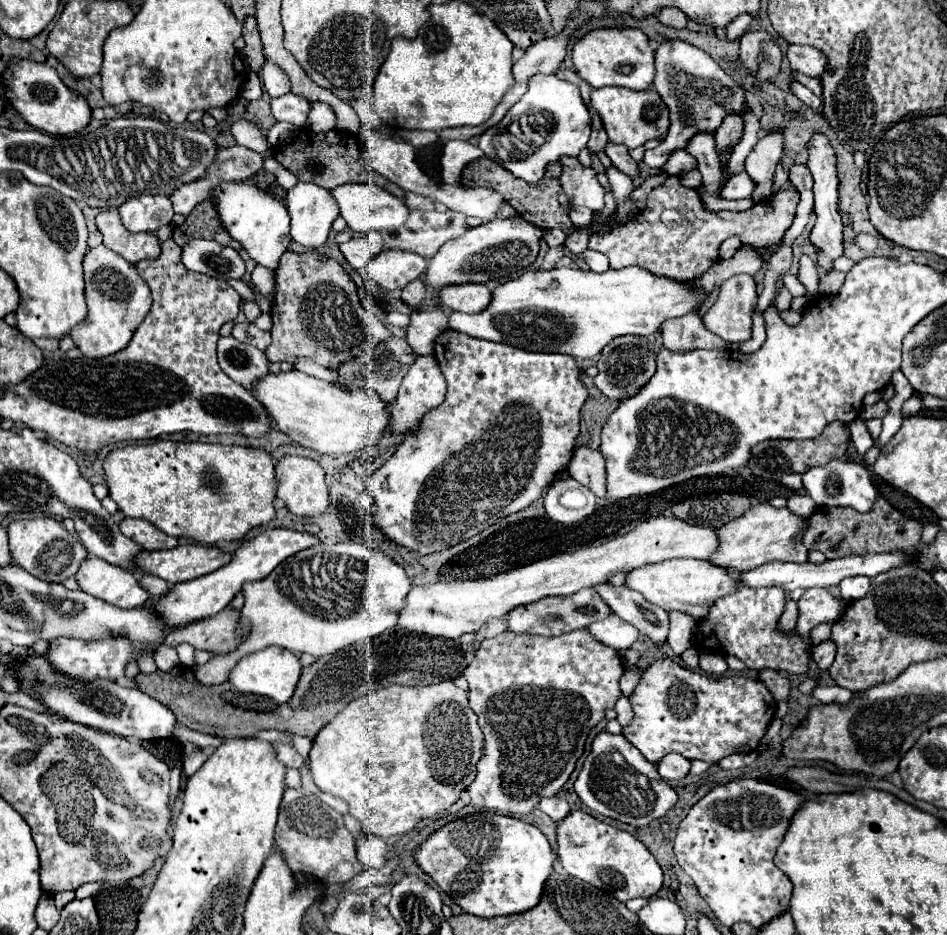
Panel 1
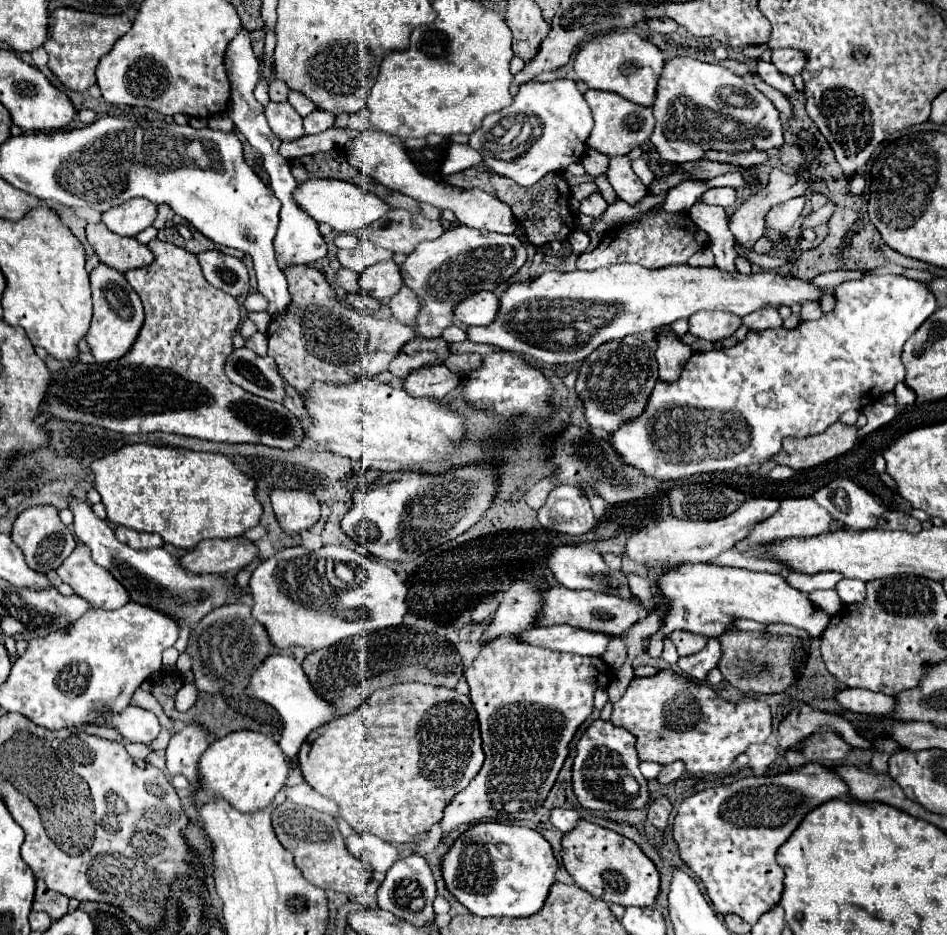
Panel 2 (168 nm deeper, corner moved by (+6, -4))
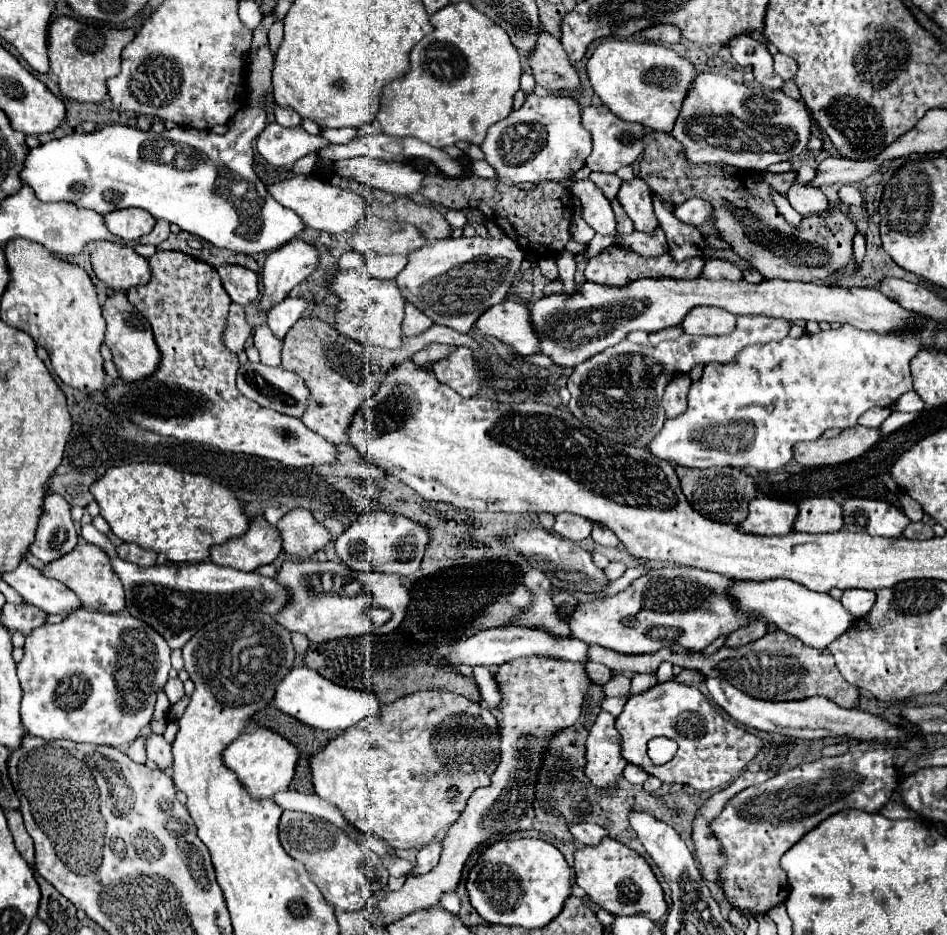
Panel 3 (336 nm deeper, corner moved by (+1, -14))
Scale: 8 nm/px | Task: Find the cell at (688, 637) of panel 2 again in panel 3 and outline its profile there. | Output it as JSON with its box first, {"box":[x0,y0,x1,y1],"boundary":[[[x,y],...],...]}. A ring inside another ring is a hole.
{"box":[589,630,859,708],"boundary":[[[779,630],[773,634],[767,634],[755,642],[749,642],[747,646],[737,646],[737,648],[721,648],[711,656],[703,656],[697,650],[687,650],[679,644],[675,646],[663,646],[655,654],[619,654],[615,650],[607,650],[601,646],[591,646],[589,648],[589,660],[601,662],[611,672],[655,672],[661,662],[669,660],[675,666],[681,668],[697,668],[701,670],[707,678],[723,678],[727,682],[733,682],[735,688],[741,692],[759,698],[759,700],[771,700],[771,702],[781,702],[781,700],[805,700],[811,696],[825,696],[831,702],[843,706],[843,708],[853,708],[853,704],[859,698],[859,690],[847,684],[847,680],[839,674],[833,656],[829,650],[815,650],[805,646],[793,636],[787,636]]]}

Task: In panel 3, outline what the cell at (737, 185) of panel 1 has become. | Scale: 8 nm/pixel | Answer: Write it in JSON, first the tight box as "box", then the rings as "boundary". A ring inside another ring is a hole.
{"box":[675,198,713,226],"boundary":[[[689,198],[687,202],[679,204],[675,208],[675,216],[685,222],[685,224],[693,224],[693,226],[701,226],[707,220],[711,220],[713,216],[713,206],[701,198]]]}

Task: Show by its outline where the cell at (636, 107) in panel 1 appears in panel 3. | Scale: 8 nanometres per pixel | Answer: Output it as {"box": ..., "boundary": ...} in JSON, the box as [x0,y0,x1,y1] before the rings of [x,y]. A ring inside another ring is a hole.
{"box":[583,104,647,172],"boundary":[[[601,104],[601,106],[587,106],[583,110],[583,126],[593,136],[593,150],[591,150],[589,158],[587,158],[589,170],[617,172],[619,168],[633,164],[639,158],[639,154],[643,152],[643,136],[647,132],[647,128],[643,128],[641,124],[635,124],[635,122],[621,120],[605,104]]]}

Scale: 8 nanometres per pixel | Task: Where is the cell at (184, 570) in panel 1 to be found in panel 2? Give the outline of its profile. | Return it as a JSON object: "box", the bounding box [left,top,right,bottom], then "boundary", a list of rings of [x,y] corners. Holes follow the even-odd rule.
{"box":[180,536,260,574],"boundary":[[[238,536],[226,540],[202,540],[194,550],[186,552],[180,562],[182,568],[198,574],[210,572],[238,572],[260,558],[256,542]]]}

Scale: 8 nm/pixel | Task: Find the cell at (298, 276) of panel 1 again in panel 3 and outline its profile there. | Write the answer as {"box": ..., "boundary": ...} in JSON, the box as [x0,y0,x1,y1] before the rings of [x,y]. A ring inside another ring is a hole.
{"box":[281,318,479,444],"boundary":[[[301,318],[283,340],[281,368],[299,374],[309,388],[309,404],[301,416],[309,430],[315,430],[333,444],[347,444],[345,428],[351,422],[355,410],[369,398],[391,370],[401,366],[403,360],[411,358],[415,352],[427,348],[429,344],[453,344],[479,350],[479,344],[469,334],[459,334],[451,328],[433,324],[419,336],[403,336],[403,346],[397,350],[387,350],[379,346],[363,346],[343,334],[339,334],[331,324],[321,318]]]}

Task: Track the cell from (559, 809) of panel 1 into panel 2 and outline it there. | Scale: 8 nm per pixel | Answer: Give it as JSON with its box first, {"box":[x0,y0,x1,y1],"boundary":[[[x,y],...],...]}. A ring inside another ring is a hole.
{"box":[550,810,580,832],"boundary":[[[550,810],[550,820],[556,828],[560,828],[562,832],[570,832],[576,828],[578,820],[580,820],[580,814],[576,810]]]}

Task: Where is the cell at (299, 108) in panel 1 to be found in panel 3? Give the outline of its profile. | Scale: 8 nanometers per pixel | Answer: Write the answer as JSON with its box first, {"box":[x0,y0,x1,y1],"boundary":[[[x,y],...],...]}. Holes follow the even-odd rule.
{"box":[257,122,329,166],"boundary":[[[271,122],[261,136],[257,138],[259,154],[273,166],[291,166],[299,158],[321,150],[329,142],[321,136],[313,136],[303,126],[285,128],[277,122]]]}

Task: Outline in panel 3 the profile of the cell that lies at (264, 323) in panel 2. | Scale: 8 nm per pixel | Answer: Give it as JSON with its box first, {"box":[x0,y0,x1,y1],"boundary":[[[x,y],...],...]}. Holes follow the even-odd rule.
{"box":[253,326,281,366],"boundary":[[[259,326],[255,330],[253,340],[255,340],[255,346],[257,346],[259,354],[261,354],[261,362],[267,364],[267,366],[279,366],[281,340],[275,338],[267,326]]]}

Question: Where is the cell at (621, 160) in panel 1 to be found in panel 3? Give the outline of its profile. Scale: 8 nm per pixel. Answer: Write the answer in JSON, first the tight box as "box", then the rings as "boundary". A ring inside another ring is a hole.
{"box":[617,178,659,232],"boundary":[[[641,178],[623,182],[621,190],[617,194],[617,200],[625,208],[627,216],[633,220],[635,230],[653,232],[659,226],[659,222],[653,214],[653,206],[651,206],[651,190]]]}

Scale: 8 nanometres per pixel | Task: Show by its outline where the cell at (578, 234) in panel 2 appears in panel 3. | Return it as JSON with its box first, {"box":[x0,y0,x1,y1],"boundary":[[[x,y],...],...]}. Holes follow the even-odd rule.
{"box":[571,208,595,246],"boundary":[[[575,208],[575,212],[573,212],[573,224],[571,224],[571,236],[573,236],[575,242],[589,246],[591,240],[593,240],[593,236],[595,236],[595,232],[587,226],[587,222],[583,222],[579,218],[579,214],[581,214],[581,208]]]}

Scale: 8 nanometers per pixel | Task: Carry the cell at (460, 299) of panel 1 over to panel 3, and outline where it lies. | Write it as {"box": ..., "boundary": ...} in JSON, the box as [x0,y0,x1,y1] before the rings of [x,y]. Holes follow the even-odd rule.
{"box":[475,300,539,356],"boundary":[[[511,300],[495,304],[477,318],[475,328],[485,336],[493,336],[513,346],[513,350],[521,356],[539,352],[539,342],[535,332],[531,332],[531,320],[525,304]]]}

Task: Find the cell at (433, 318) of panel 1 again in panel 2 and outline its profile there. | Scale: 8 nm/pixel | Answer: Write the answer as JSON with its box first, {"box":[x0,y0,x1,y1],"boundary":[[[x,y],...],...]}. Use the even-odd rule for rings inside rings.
{"box":[400,224,526,338],"boundary":[[[458,224],[452,230],[446,230],[438,240],[418,244],[418,248],[414,248],[414,252],[410,252],[410,256],[406,256],[402,266],[400,266],[404,284],[420,298],[420,304],[422,304],[420,316],[416,318],[418,336],[420,338],[438,338],[438,336],[442,336],[444,328],[452,326],[454,308],[462,300],[470,298],[472,294],[476,294],[480,290],[496,290],[496,284],[506,282],[512,274],[518,272],[518,268],[524,262],[526,262],[526,248],[514,234],[478,232],[478,230],[474,230],[470,226],[464,226],[464,224]]]}

